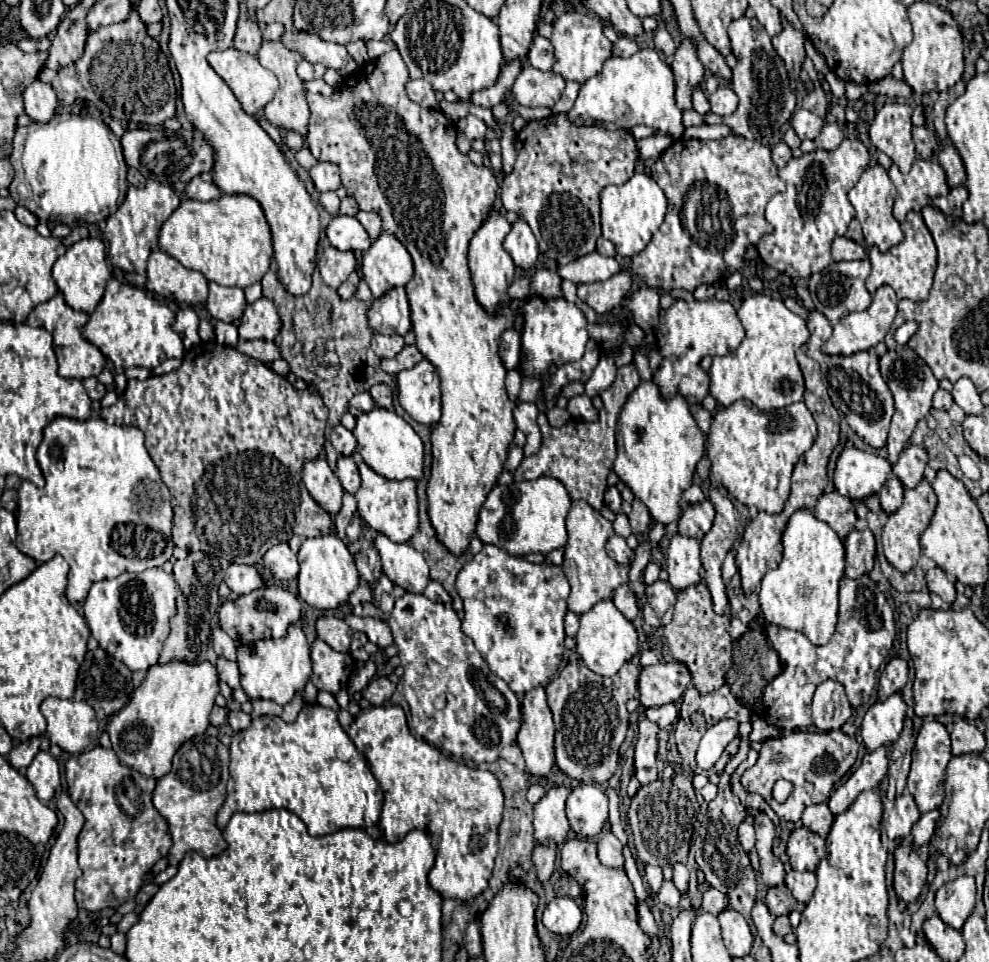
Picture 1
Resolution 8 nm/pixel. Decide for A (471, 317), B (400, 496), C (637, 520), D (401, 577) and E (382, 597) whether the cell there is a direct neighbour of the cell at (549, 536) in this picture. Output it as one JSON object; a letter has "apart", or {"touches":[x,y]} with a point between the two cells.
{"A":{"touches":[480,507]},"B":"apart","C":"apart","D":"apart","E":"apart"}

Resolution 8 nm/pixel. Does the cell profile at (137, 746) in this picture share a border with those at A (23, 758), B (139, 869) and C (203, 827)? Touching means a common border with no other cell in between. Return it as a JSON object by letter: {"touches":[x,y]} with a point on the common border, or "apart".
{"A":"apart","B":{"touches":[131,767]},"C":{"touches":[176,751]}}

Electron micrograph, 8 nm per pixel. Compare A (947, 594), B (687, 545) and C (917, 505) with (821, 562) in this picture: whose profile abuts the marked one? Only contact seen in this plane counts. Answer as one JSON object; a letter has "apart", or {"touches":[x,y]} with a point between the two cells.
{"A":"apart","B":"apart","C":"apart"}

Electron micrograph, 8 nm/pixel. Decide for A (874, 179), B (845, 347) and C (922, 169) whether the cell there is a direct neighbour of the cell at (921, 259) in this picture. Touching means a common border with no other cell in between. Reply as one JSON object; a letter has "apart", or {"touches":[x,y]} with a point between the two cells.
{"A":{"touches":[892,245]},"B":{"touches":[887,285]},"C":{"touches":[908,213]}}

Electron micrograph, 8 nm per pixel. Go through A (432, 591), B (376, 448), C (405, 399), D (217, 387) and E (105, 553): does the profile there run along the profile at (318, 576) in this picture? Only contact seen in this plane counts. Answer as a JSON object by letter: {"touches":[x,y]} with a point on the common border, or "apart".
{"A":"apart","B":"apart","C":"apart","D":{"touches":[322,535]},"E":"apart"}

